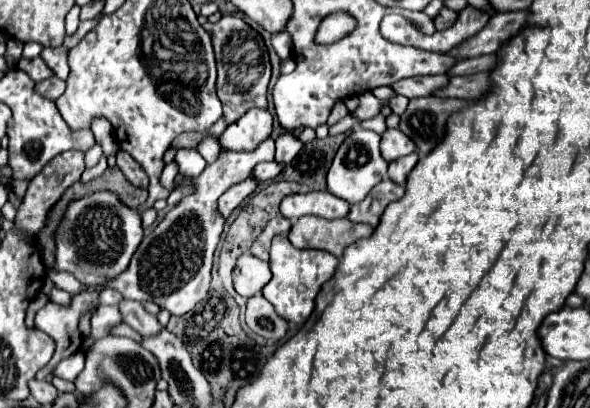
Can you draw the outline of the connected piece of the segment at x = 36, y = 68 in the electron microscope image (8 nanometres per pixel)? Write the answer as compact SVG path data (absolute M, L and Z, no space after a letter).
M38 56L38 58L32 58L32 60L26 60L26 58L22 58L20 62L18 62L18 68L20 70L24 70L34 82L40 82L40 80L46 80L46 78L50 78L54 72L46 66L46 62Z

